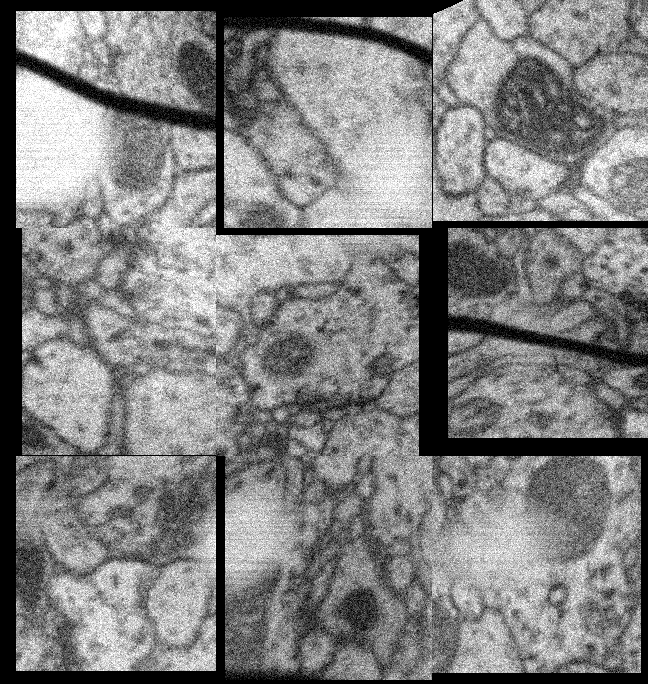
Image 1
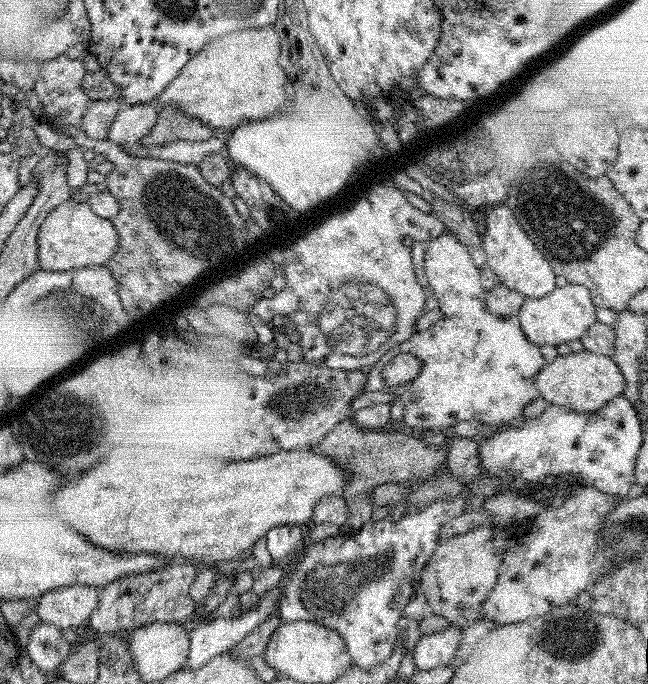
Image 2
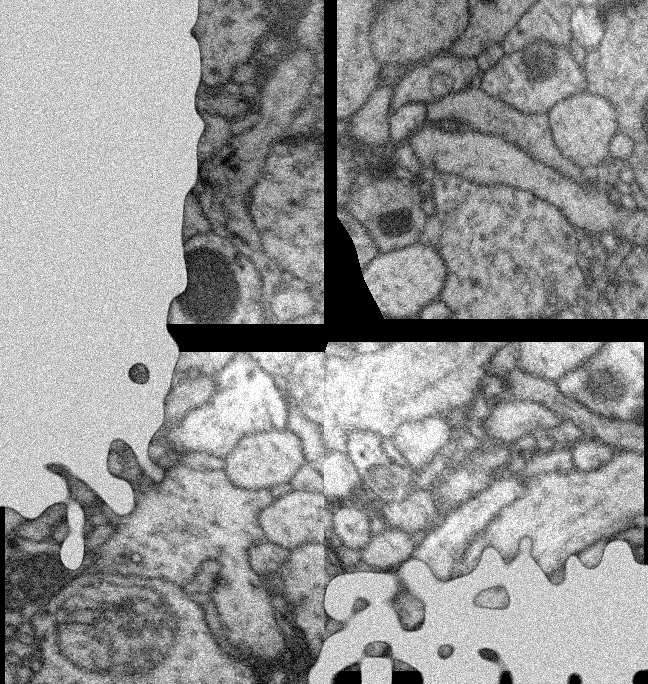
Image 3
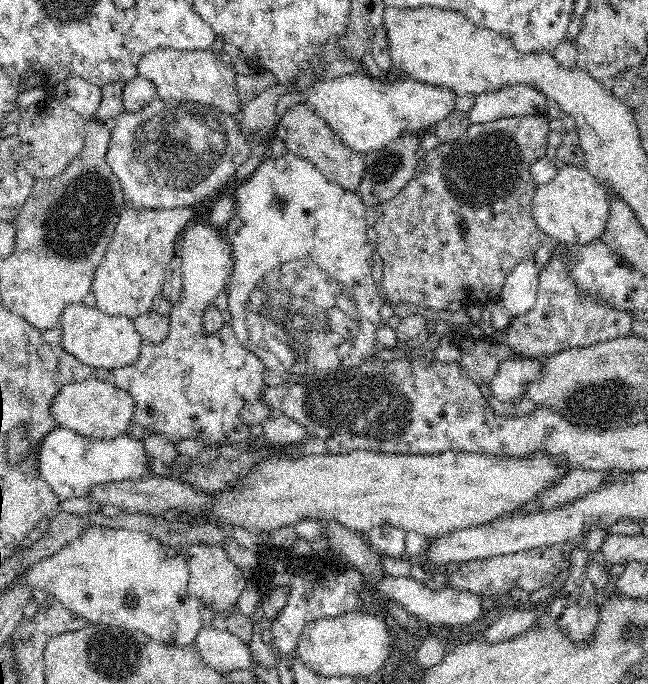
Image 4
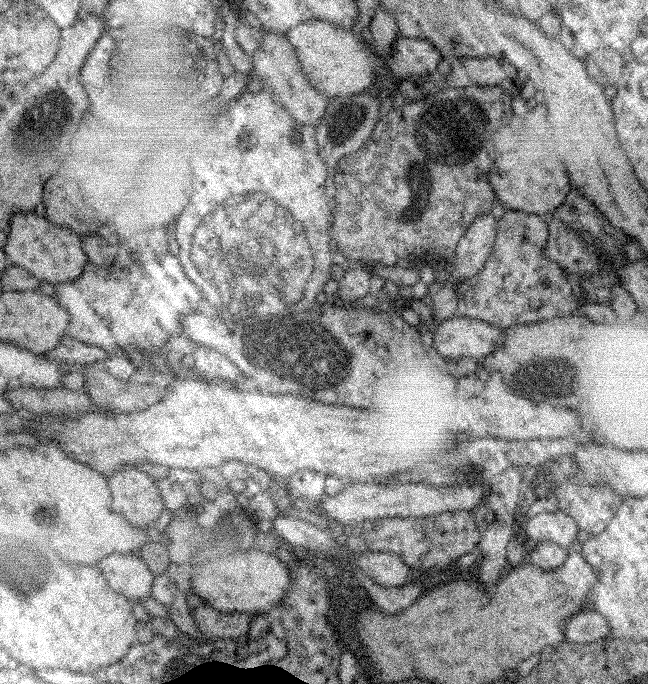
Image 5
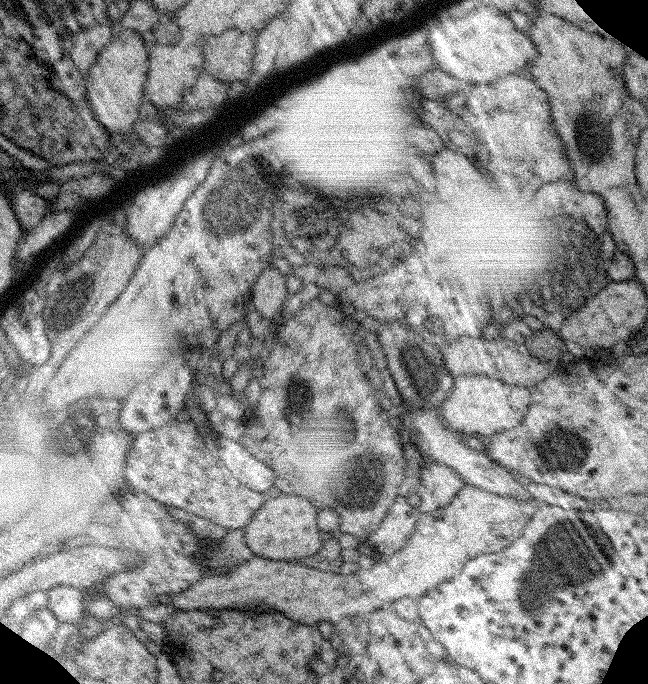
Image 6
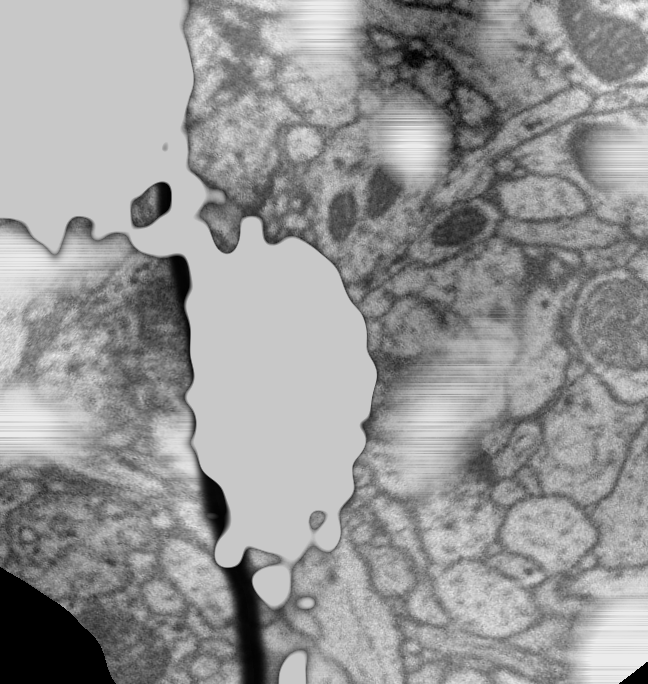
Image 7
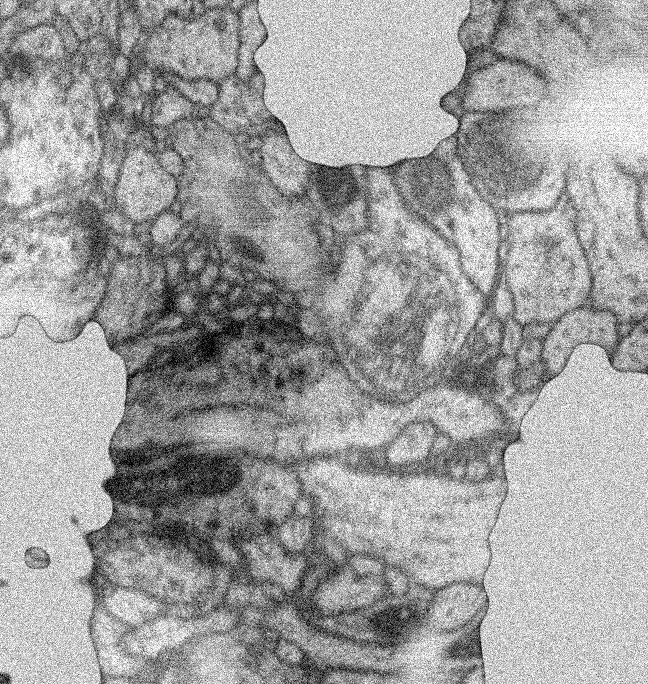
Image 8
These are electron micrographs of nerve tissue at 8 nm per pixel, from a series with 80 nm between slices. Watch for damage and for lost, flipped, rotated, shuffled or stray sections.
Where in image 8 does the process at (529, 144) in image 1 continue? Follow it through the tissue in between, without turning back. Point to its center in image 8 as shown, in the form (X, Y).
(629, 276)

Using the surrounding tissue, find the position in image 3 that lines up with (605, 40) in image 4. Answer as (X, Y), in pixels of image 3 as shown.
(642, 293)

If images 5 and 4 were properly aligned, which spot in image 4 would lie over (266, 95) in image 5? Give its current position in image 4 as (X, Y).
(295, 156)

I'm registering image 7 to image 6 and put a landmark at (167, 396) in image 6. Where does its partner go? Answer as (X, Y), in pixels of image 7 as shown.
(231, 222)

